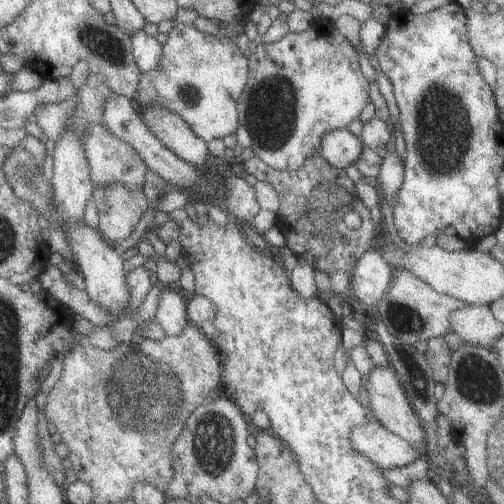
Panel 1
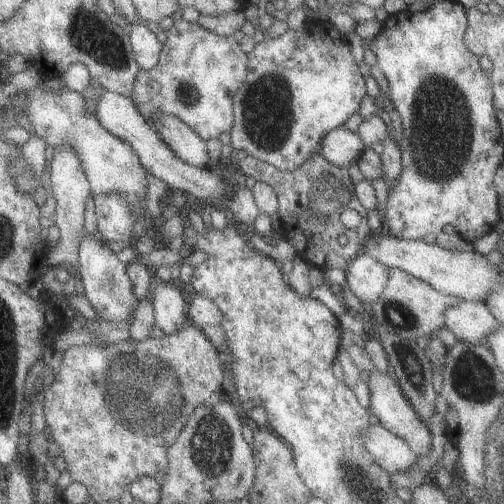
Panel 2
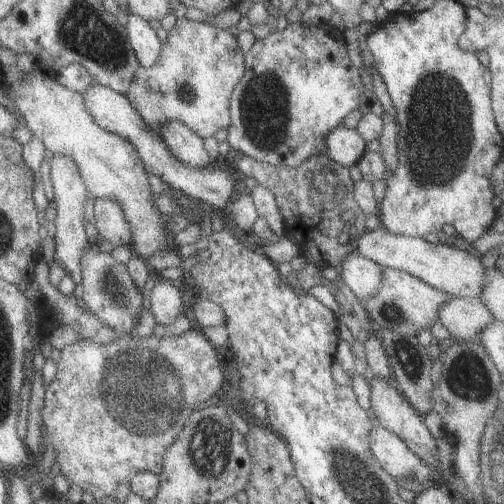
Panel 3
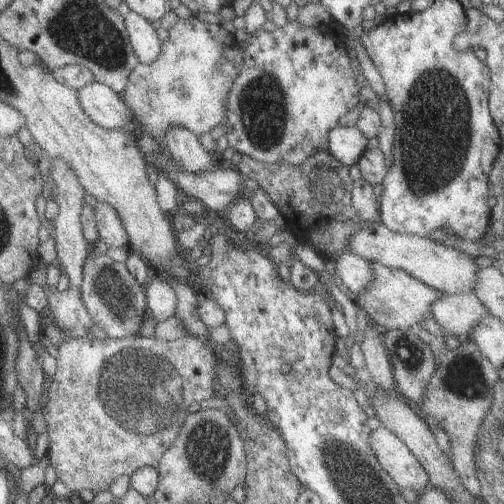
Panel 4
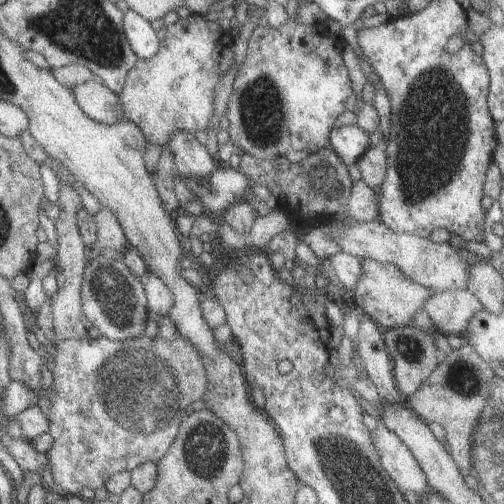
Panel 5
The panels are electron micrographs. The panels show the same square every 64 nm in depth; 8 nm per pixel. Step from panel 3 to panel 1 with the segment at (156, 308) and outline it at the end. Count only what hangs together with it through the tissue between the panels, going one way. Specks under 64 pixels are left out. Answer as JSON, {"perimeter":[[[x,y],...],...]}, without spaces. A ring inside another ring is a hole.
{"perimeter":[[[159,286],[161,294],[157,298],[155,322],[167,336],[177,336],[189,324],[187,318],[187,296],[181,290],[169,290],[169,286]]]}

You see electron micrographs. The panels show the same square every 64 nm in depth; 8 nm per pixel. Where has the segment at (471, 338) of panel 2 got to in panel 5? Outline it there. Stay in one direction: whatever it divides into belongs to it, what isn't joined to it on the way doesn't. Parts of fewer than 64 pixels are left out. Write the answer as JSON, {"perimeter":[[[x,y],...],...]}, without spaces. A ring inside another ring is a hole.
{"perimeter":[[[443,290],[433,292],[423,302],[421,310],[425,310],[425,314],[429,316],[437,334],[461,336],[461,332],[469,324],[469,318],[477,310],[483,310],[483,306],[467,290]]]}

